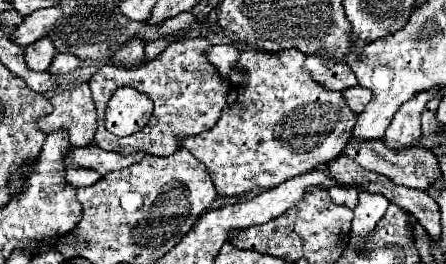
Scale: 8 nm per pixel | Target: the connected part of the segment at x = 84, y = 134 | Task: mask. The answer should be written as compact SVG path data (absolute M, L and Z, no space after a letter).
M81 79L71 83L71 91L55 91L49 99L53 111L37 117L35 125L45 133L65 131L71 147L85 147L95 133L95 105L91 103L89 85Z

